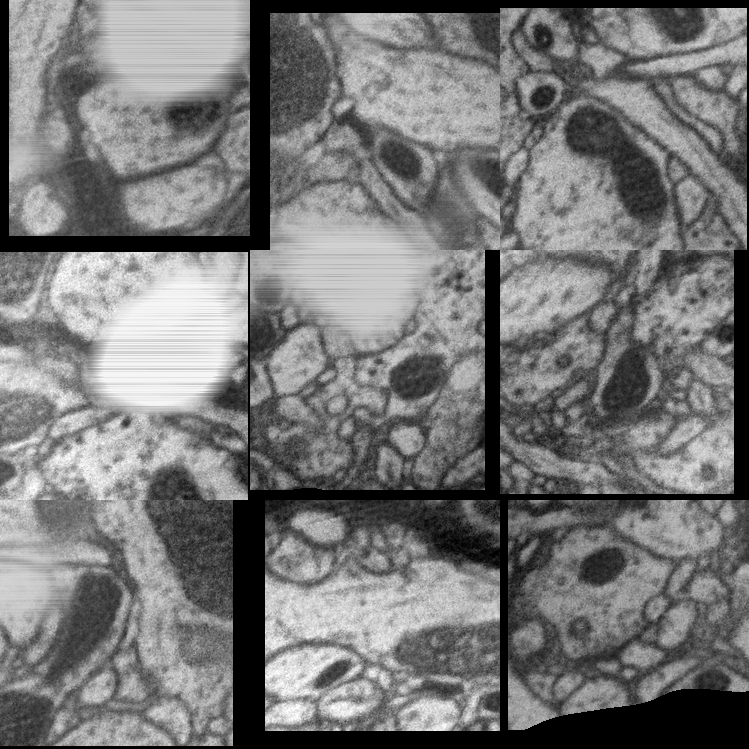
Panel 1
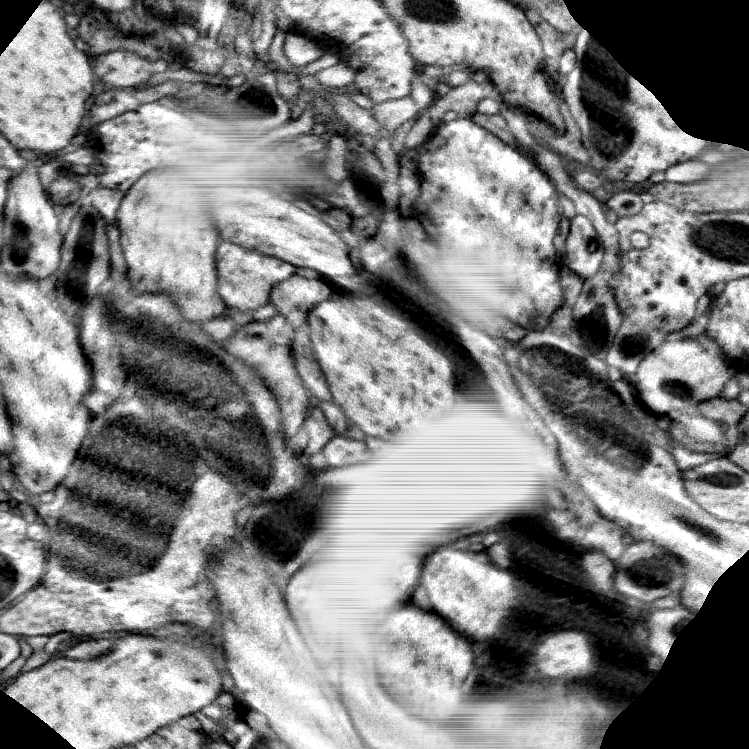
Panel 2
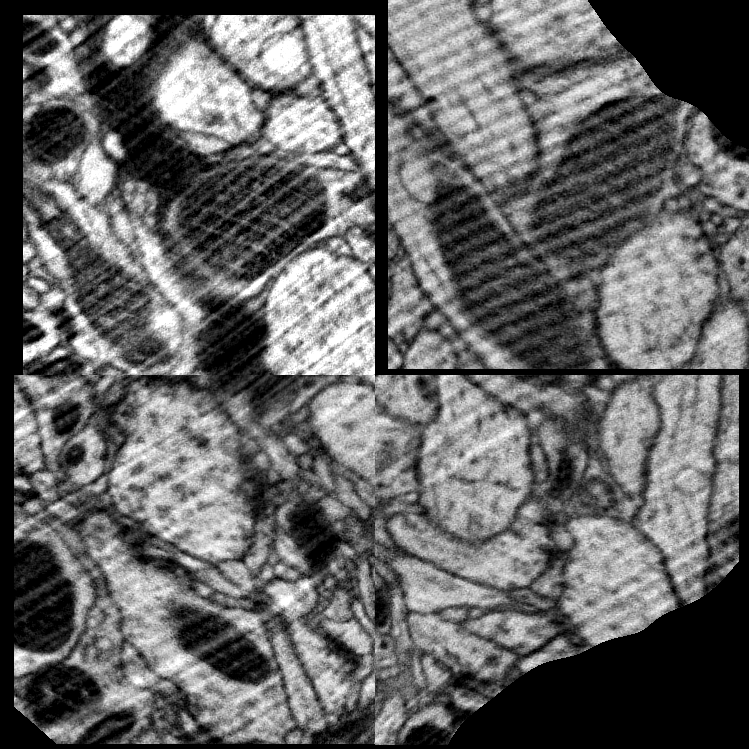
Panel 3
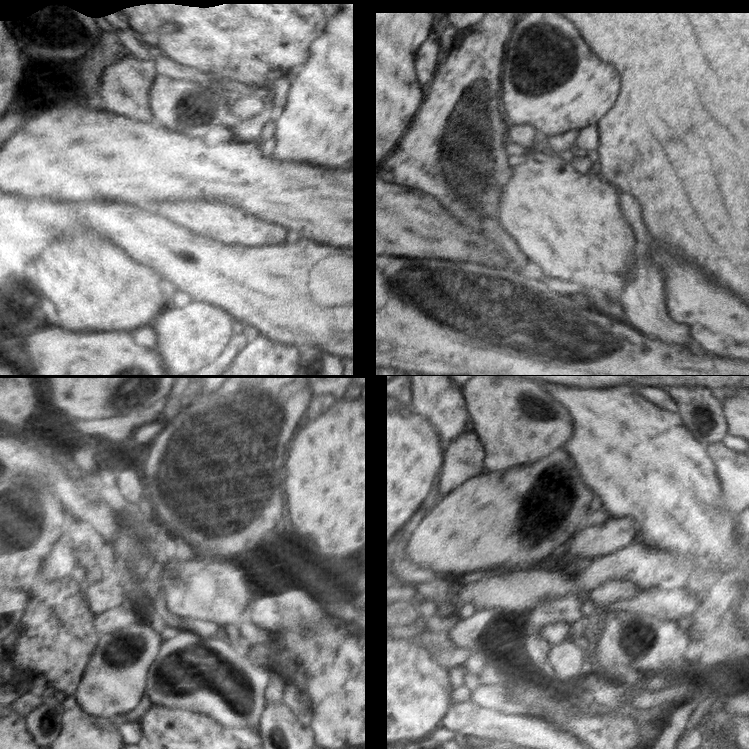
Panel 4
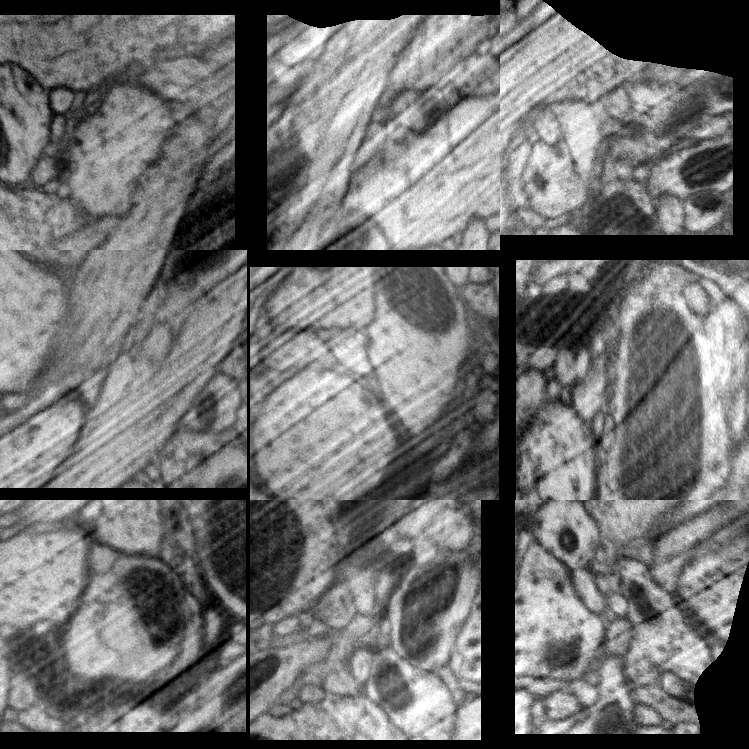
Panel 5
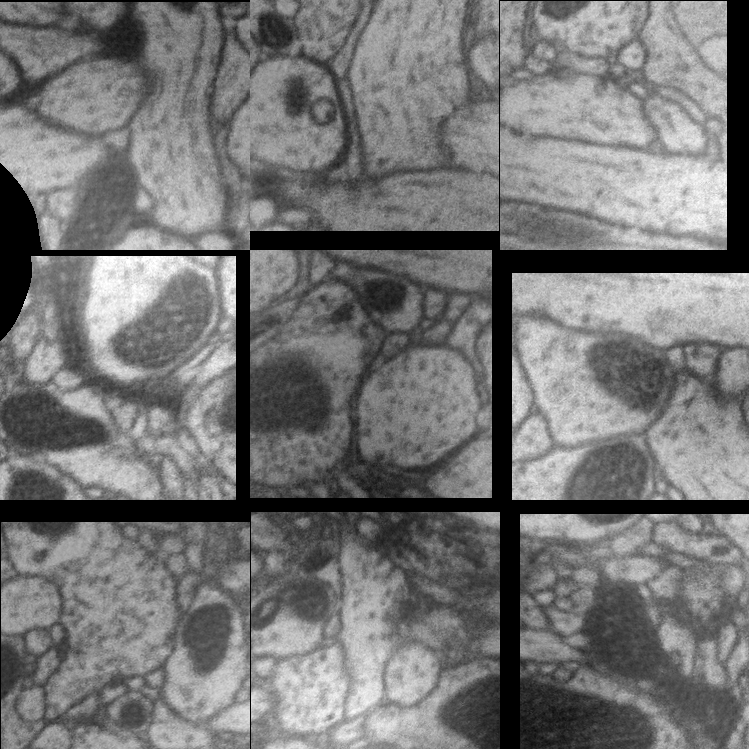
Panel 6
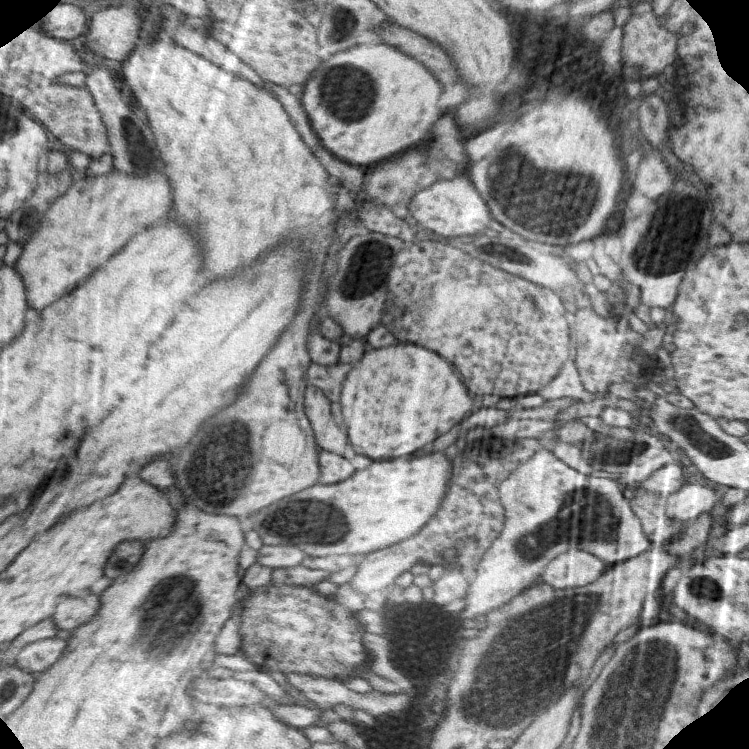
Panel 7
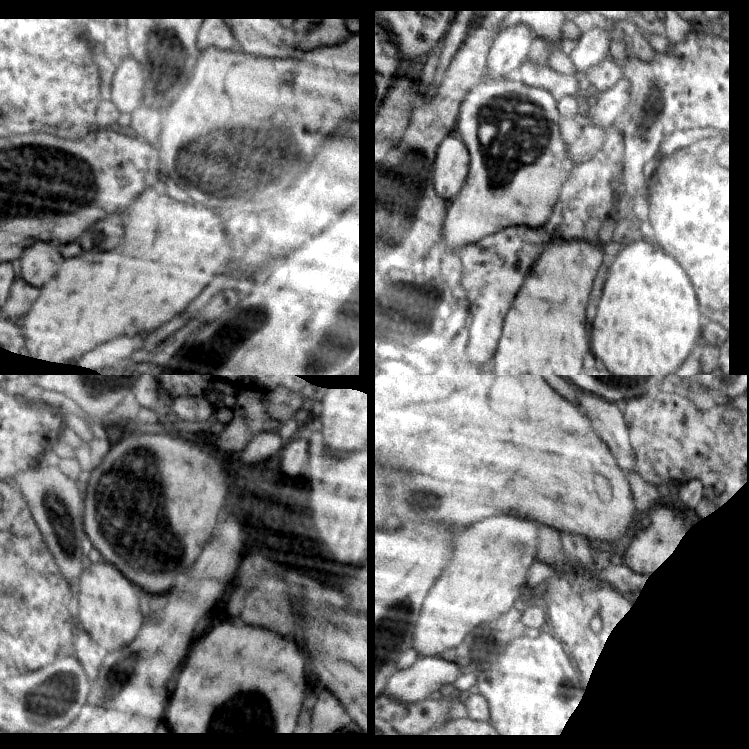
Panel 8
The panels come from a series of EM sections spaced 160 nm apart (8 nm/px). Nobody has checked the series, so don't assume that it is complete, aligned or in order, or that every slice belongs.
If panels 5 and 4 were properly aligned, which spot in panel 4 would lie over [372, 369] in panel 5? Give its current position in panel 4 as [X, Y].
[442, 503]

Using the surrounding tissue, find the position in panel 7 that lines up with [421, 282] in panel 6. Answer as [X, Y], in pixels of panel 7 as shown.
[320, 304]

